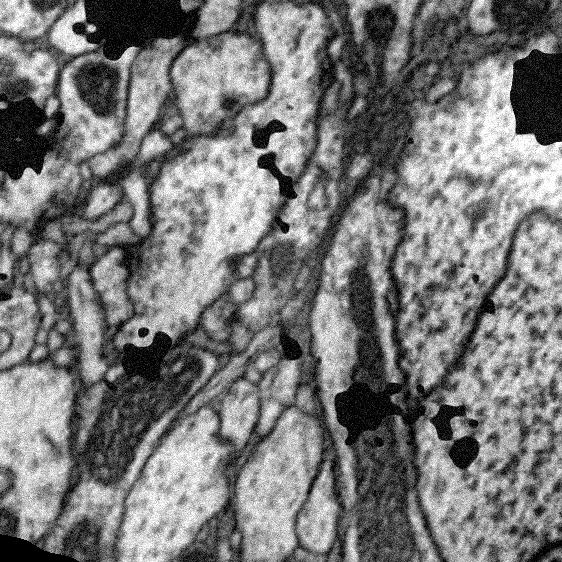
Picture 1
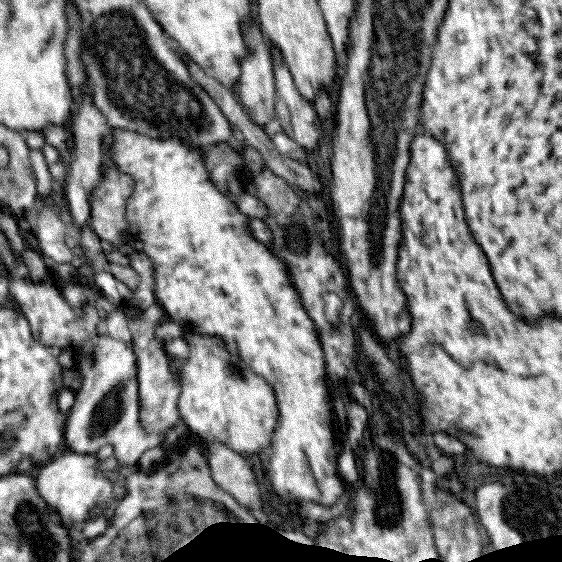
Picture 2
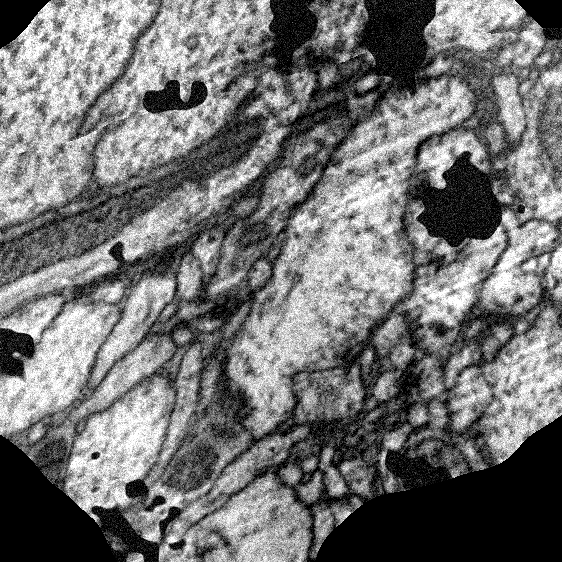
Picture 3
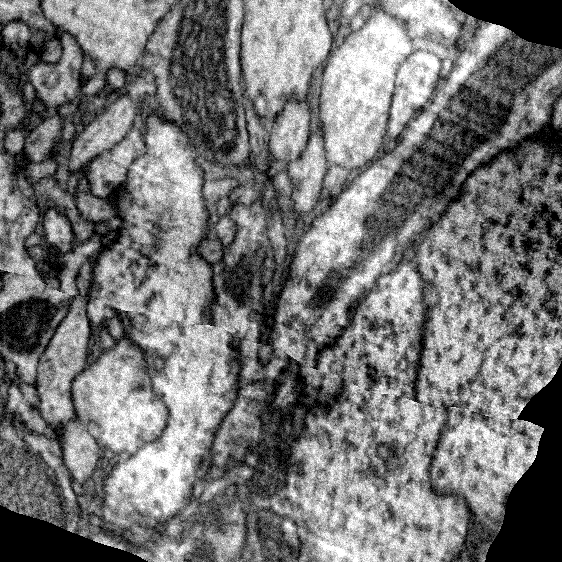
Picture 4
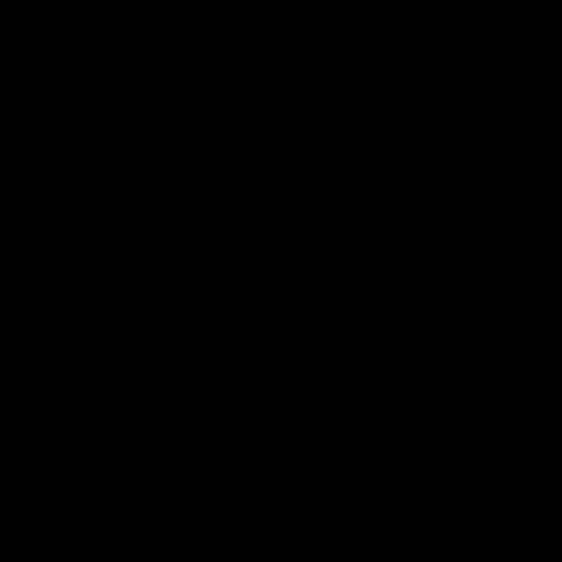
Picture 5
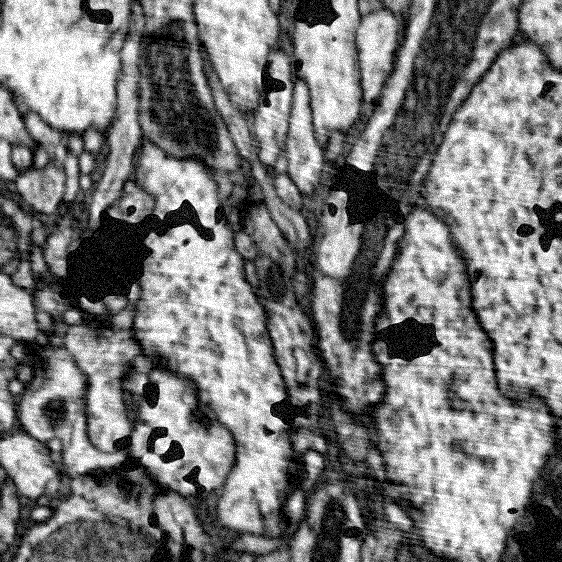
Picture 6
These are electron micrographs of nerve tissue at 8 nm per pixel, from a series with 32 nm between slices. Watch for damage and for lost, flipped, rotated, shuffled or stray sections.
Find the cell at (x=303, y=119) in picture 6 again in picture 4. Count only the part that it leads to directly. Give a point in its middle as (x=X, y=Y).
(x=308, y=173)

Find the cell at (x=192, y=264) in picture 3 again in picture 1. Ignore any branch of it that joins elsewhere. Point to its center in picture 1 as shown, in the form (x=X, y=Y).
(x=265, y=361)

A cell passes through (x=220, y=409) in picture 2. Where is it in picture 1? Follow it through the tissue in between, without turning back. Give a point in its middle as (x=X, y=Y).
(x=214, y=78)

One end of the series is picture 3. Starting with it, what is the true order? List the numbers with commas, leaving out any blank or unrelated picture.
3, 6, 2, 1, 4

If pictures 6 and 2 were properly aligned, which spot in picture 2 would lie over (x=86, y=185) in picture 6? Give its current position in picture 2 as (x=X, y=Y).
(x=56, y=173)

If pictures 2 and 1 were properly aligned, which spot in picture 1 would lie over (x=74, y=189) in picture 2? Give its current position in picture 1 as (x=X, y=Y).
(x=75, y=309)

